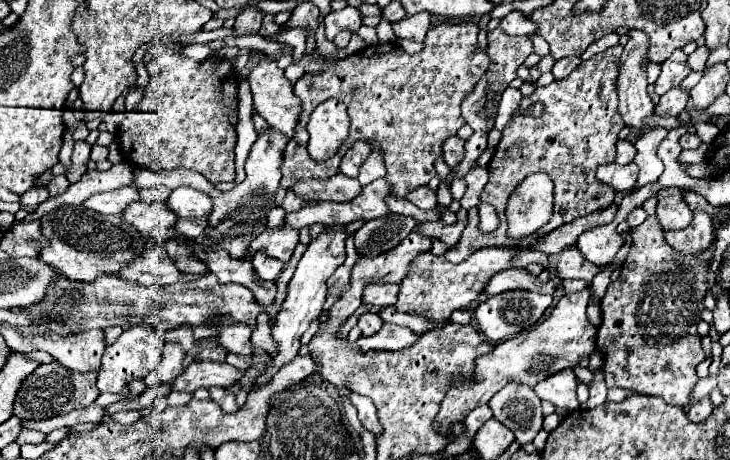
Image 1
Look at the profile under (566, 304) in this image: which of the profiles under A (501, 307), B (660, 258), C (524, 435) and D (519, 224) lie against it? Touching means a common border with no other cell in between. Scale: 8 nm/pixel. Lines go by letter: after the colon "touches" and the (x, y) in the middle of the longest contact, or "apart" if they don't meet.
A: touches (518, 333)
B: touches (595, 338)
C: touches (507, 383)
D: apart

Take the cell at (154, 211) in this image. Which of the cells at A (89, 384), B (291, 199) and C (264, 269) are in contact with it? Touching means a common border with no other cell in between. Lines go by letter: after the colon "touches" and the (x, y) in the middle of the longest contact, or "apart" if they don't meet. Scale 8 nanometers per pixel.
A: apart
B: apart
C: apart

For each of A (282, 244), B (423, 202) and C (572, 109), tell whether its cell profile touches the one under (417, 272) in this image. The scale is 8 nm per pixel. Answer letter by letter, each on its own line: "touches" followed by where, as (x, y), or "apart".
A: apart
B: apart
C: touches (473, 253)

